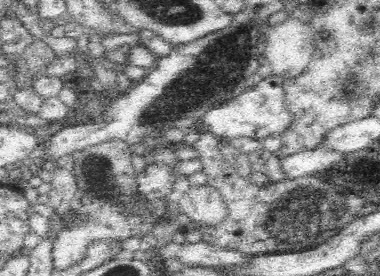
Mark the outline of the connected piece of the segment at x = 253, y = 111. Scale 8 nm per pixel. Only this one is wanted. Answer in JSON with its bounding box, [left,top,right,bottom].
[199,75,292,141]

